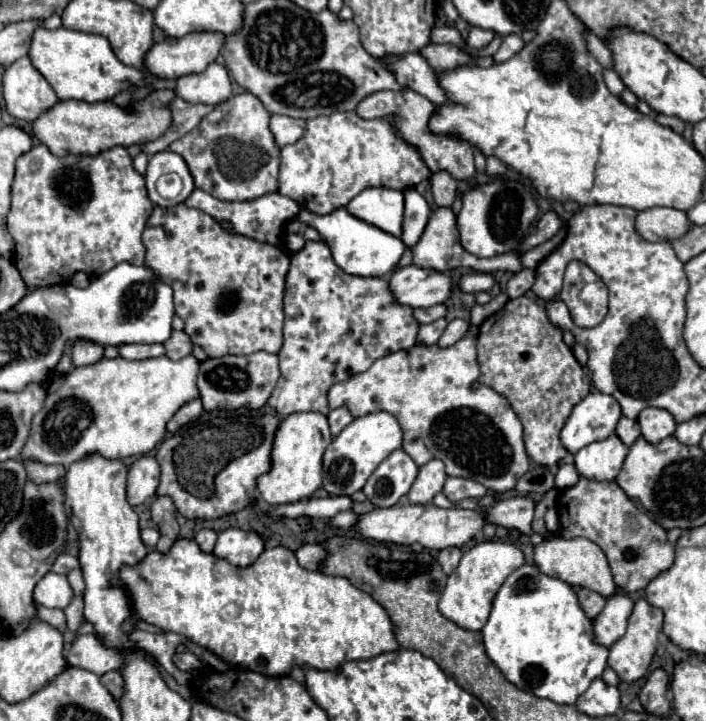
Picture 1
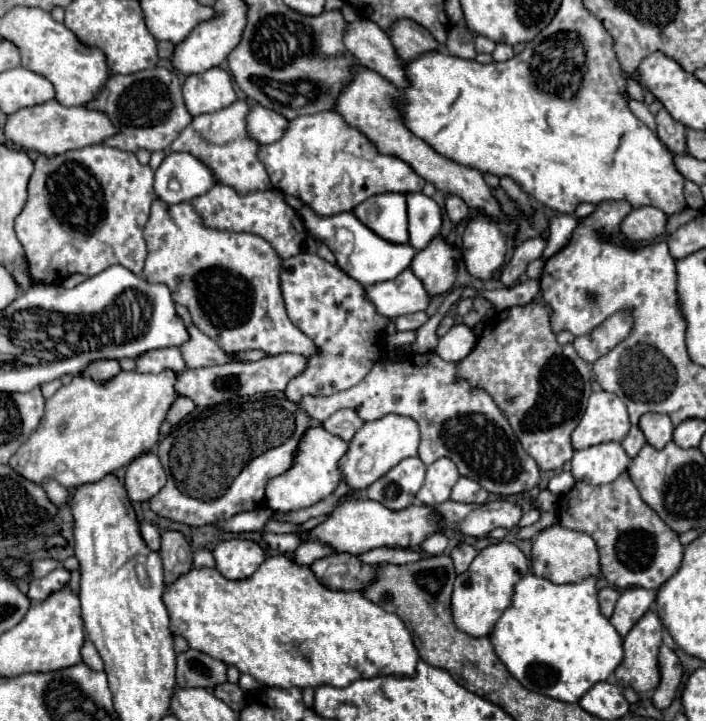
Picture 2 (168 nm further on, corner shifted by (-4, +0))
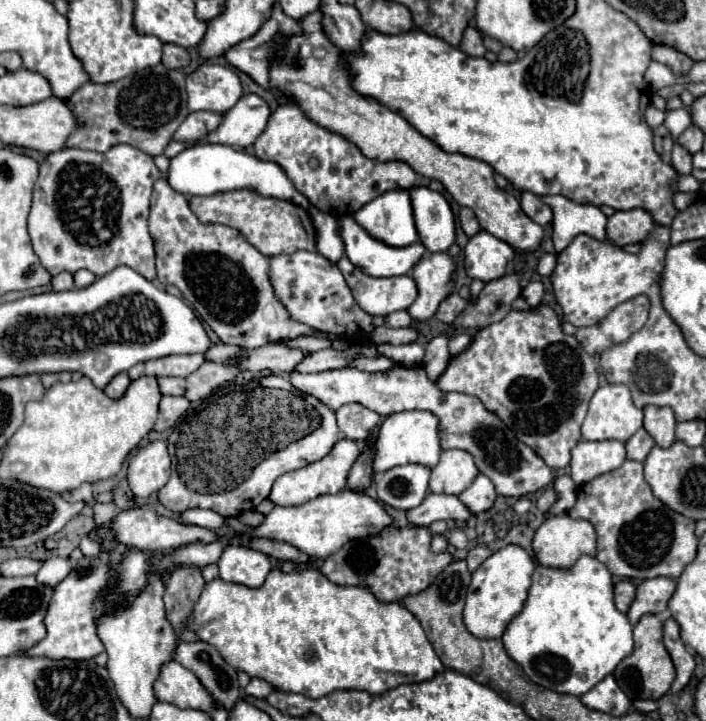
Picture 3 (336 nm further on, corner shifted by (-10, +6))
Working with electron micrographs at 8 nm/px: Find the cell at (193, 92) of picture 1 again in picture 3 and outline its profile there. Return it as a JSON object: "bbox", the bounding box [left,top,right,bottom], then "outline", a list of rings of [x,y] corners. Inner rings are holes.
{"bbox":[187,63,243,113],"outline":[[[203,63],[187,77],[189,111],[227,113],[243,95],[241,81],[231,67]]]}

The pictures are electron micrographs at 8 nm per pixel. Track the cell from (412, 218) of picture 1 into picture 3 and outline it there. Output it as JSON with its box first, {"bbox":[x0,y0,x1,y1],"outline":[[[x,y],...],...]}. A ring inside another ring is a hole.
{"bbox":[409,187,455,251],"outline":[[[429,187],[409,189],[419,241],[431,251],[447,251],[455,241],[455,219],[447,199]]]}

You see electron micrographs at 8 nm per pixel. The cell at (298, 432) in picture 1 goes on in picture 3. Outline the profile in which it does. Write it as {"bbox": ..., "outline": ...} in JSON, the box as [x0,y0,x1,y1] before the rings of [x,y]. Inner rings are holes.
{"bbox":[269,439,361,507],"outline":[[[339,439],[331,453],[327,453],[327,457],[303,467],[303,469],[295,469],[295,471],[289,471],[285,475],[281,475],[271,493],[269,493],[269,499],[275,503],[275,505],[281,505],[281,507],[291,507],[291,505],[303,505],[315,497],[321,497],[321,495],[335,495],[339,491],[343,491],[347,487],[347,475],[353,467],[353,463],[357,461],[361,449],[357,447],[355,441],[351,439]]]}

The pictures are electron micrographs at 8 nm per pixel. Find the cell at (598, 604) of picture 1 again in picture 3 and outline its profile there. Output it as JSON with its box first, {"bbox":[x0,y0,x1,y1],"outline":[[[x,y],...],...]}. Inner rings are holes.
{"bbox":[615,581,635,613],"outline":[[[619,581],[619,583],[615,583],[615,607],[621,613],[627,613],[633,597],[635,597],[635,585],[631,581]]]}

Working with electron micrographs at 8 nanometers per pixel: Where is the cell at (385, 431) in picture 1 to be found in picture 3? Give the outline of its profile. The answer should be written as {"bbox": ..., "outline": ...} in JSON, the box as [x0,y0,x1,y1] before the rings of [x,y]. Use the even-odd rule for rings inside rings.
{"bbox":[373,411,441,473],"outline":[[[401,411],[389,415],[377,431],[377,437],[373,441],[375,445],[375,461],[373,461],[373,473],[385,473],[387,469],[393,469],[397,465],[407,463],[421,463],[427,467],[435,467],[441,455],[439,447],[439,435],[437,435],[439,419],[431,411]]]}

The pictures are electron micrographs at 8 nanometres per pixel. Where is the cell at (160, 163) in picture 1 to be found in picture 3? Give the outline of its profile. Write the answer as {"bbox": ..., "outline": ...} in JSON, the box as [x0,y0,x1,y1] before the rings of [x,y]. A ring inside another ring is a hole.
{"bbox":[167,143,311,209],"outline":[[[197,143],[193,147],[183,149],[179,155],[171,159],[169,171],[167,171],[169,185],[183,195],[213,195],[219,191],[233,191],[233,189],[255,189],[257,193],[265,197],[277,197],[291,201],[303,209],[309,209],[311,203],[303,193],[295,189],[295,185],[289,181],[285,171],[277,163],[261,161],[251,153],[237,151],[227,145],[215,145],[215,143]]]}

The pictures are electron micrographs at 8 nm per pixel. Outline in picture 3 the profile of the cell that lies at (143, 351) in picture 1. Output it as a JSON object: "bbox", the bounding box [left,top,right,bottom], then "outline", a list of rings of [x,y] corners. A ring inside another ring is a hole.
{"bbox":[145,353,205,377],"outline":[[[195,353],[195,355],[161,357],[161,359],[145,363],[145,375],[155,375],[155,377],[167,377],[167,375],[187,377],[193,371],[197,371],[203,361],[205,361],[205,357],[199,355],[199,353]]]}

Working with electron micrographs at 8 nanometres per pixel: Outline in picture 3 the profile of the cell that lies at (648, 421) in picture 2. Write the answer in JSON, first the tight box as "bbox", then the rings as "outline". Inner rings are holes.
{"bbox":[643,407,675,447],"outline":[[[645,407],[643,427],[651,433],[659,447],[669,447],[675,441],[675,417],[669,407]]]}

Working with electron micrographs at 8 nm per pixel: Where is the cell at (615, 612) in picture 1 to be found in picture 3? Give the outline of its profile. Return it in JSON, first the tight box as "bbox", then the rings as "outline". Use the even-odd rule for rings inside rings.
{"bbox":[627,577,675,625],"outline":[[[655,577],[655,579],[647,579],[637,587],[637,595],[635,601],[631,603],[631,609],[627,613],[629,623],[635,625],[641,615],[645,613],[661,613],[667,609],[667,601],[675,591],[675,581],[667,579],[667,577]]]}

